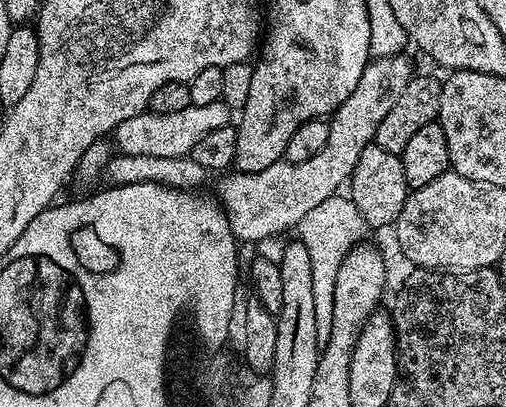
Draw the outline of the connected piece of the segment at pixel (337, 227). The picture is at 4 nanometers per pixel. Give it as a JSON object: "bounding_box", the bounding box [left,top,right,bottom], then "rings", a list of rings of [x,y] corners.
{"bounding_box":[298,192,366,344],"rings":[[[337,192],[331,198],[322,200],[314,212],[306,212],[306,216],[298,227],[298,240],[310,252],[310,268],[314,276],[314,304],[316,310],[316,323],[318,324],[318,340],[323,344],[327,342],[332,331],[332,301],[336,292],[336,277],[345,258],[351,253],[353,247],[361,241],[359,239],[366,233],[364,218],[358,208],[352,203],[351,197]]]}

